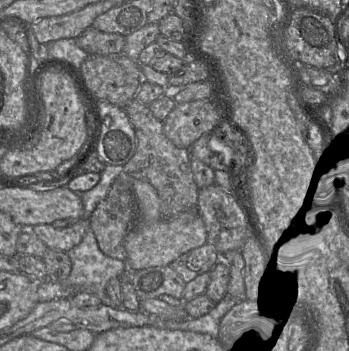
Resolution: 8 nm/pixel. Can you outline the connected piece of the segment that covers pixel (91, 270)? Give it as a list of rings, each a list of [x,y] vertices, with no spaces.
[[[91,228],[81,243],[67,251],[67,254],[72,269],[63,283],[74,289],[74,293],[92,293],[101,299],[102,304],[113,306],[106,287],[112,278],[120,277],[125,272],[127,262],[106,256],[98,247]]]

